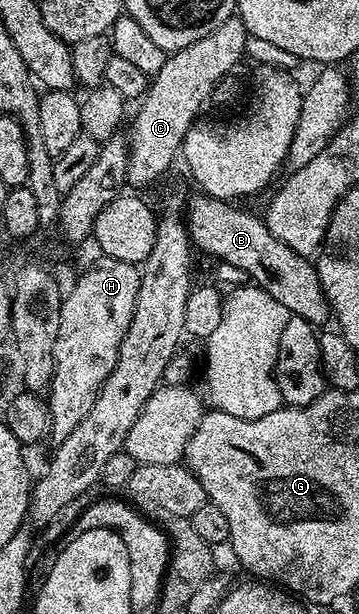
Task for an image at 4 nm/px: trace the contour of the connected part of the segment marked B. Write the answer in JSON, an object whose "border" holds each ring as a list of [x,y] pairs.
{"border":[[[197,192],[197,195],[187,202],[187,225],[189,236],[194,247],[197,246],[205,254],[210,254],[213,258],[222,258],[229,266],[234,266],[237,270],[242,270],[245,274],[250,274],[252,281],[261,289],[266,290],[283,308],[287,308],[290,315],[301,318],[309,322],[314,328],[321,328],[326,325],[325,321],[330,321],[331,309],[327,296],[323,292],[323,284],[317,275],[317,267],[310,259],[304,258],[299,252],[287,248],[283,240],[275,240],[267,228],[264,217],[248,214],[245,210],[240,210],[240,205],[223,198],[210,198],[204,192]]]}

